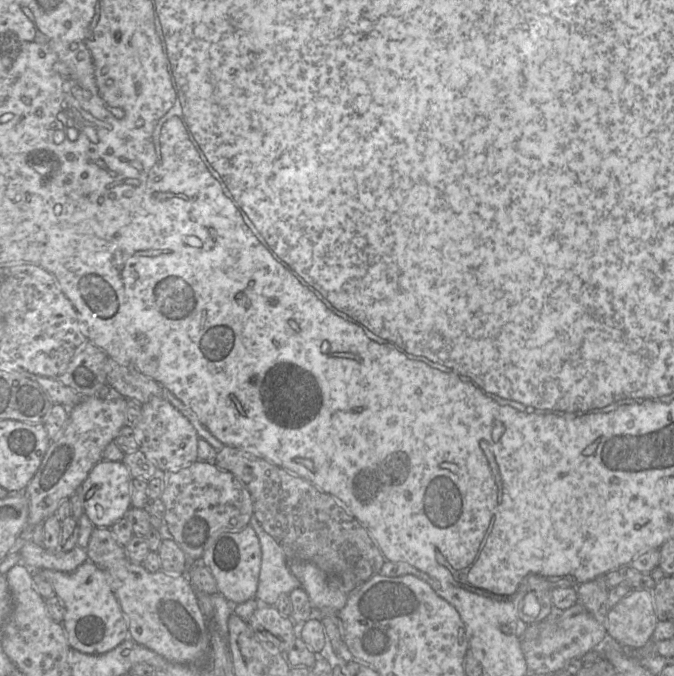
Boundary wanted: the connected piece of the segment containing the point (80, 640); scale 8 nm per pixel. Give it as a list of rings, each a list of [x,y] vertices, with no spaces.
[[[90,560],[73,572],[40,569],[50,580],[54,592],[65,607],[62,625],[70,647],[87,654],[103,654],[129,637],[128,621],[107,581],[105,571]]]

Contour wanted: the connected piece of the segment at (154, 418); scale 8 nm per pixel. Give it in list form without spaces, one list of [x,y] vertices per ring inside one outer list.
[[[153,398],[142,404],[138,420],[132,425],[138,449],[160,471],[176,471],[198,460],[199,436],[190,421],[167,399]]]

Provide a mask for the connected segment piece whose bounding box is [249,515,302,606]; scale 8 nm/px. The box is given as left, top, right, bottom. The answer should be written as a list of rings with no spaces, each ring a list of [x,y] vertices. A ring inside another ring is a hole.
[[[252,515],[249,525],[256,532],[261,547],[261,567],[255,598],[259,604],[275,606],[280,595],[301,588],[300,581],[289,570],[282,547],[262,528]]]

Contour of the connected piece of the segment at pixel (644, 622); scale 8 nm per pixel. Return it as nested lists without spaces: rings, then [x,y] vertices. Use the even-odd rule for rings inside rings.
[[[631,590],[608,611],[607,639],[614,639],[622,647],[650,646],[657,622],[652,590]]]

